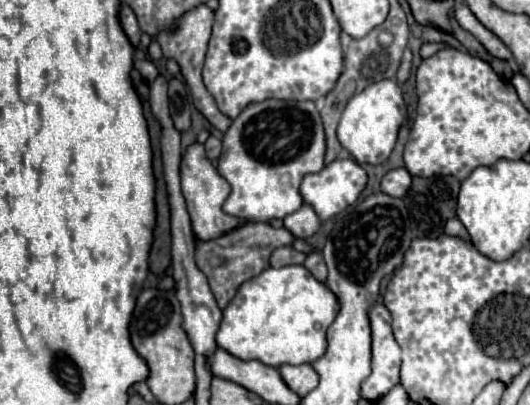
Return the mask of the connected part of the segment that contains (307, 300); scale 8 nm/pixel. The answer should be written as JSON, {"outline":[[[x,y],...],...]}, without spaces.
{"outline":[[[304,266],[268,268],[250,282],[242,284],[238,296],[234,296],[234,300],[224,308],[216,344],[240,360],[260,360],[274,368],[280,368],[282,364],[312,364],[326,352],[326,328],[336,318],[338,308],[338,296],[334,296],[334,292],[328,290],[324,282],[316,280]]]}

